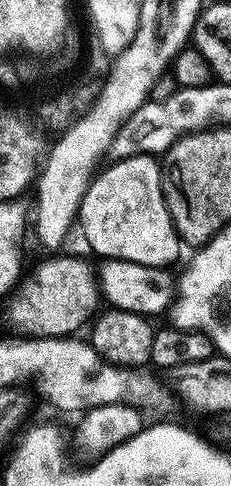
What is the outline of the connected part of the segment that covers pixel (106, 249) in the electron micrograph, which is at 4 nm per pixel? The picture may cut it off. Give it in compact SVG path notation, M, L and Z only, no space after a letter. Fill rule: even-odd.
M134 155L128 159L112 162L112 167L104 166L87 187L85 197L79 203L78 226L83 226L87 243L103 259L124 259L137 265L170 268L171 262L179 255L181 240L176 220L171 219L167 199L163 196L163 179L159 176L156 156Z

